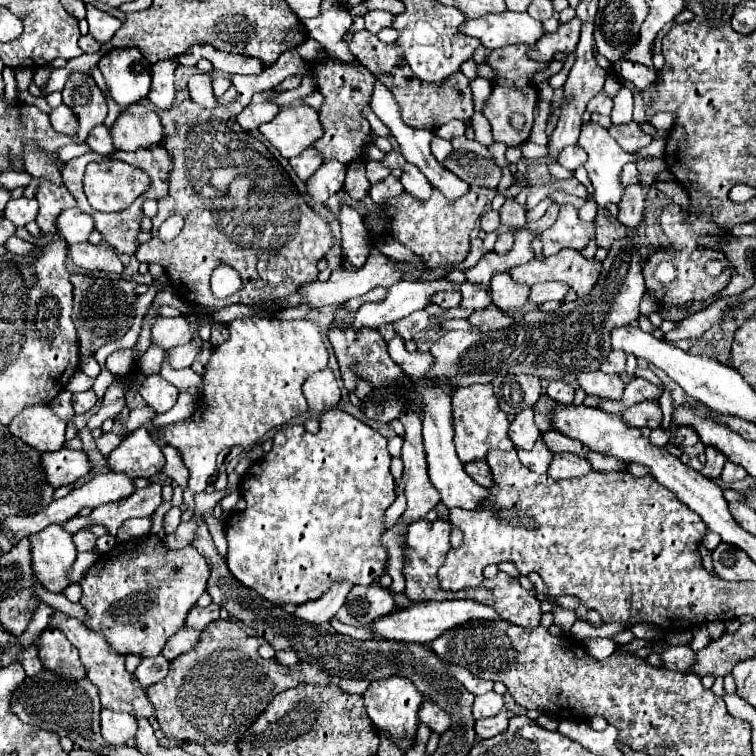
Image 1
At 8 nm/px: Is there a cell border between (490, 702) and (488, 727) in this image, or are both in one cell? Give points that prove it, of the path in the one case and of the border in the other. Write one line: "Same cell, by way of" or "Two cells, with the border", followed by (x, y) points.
Two cells, with the border (475, 721), (483, 720), (484, 718), (491, 718), (492, 716), (497, 716), (498, 714), (502, 713), (503, 709), (505, 709)

